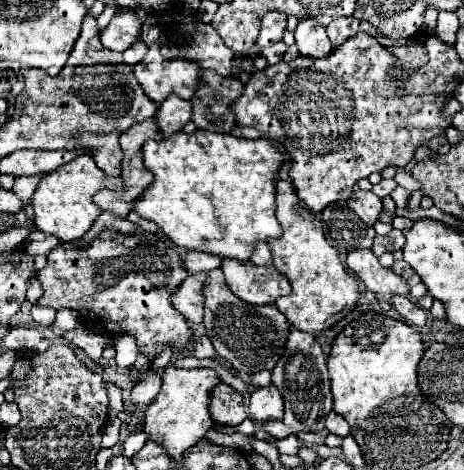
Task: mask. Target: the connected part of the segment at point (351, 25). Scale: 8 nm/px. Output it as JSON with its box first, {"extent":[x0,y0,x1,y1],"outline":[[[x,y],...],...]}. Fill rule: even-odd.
{"extent":[327,17,377,47],"outline":[[[341,17],[335,23],[327,25],[327,35],[331,39],[331,43],[335,47],[339,47],[345,39],[353,37],[357,31],[365,31],[369,35],[377,35],[373,25],[369,25],[367,21],[357,21],[357,17]]]}

